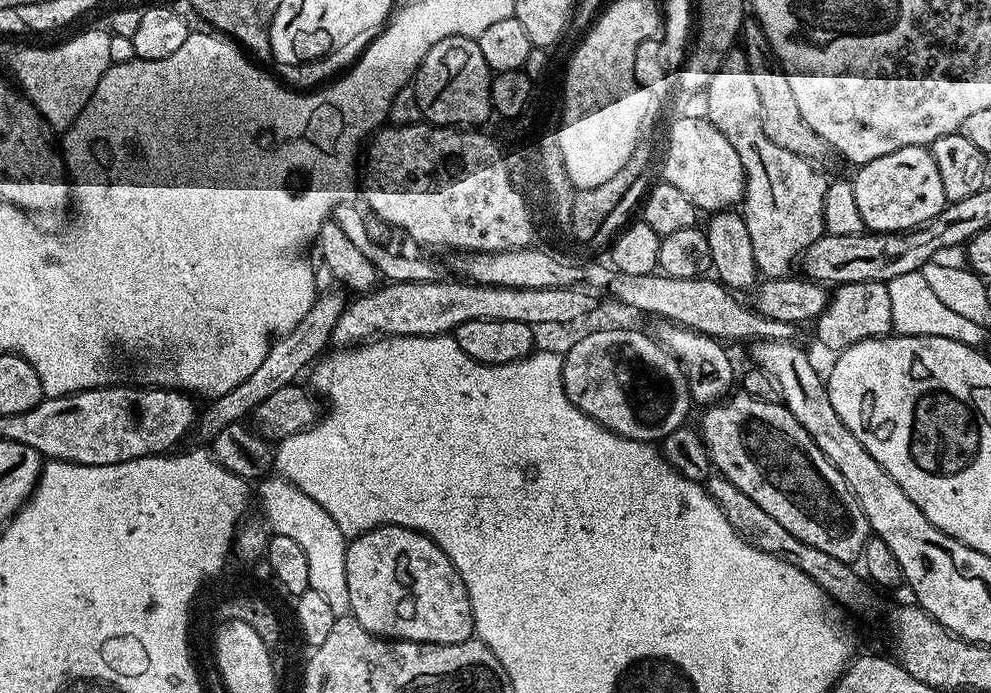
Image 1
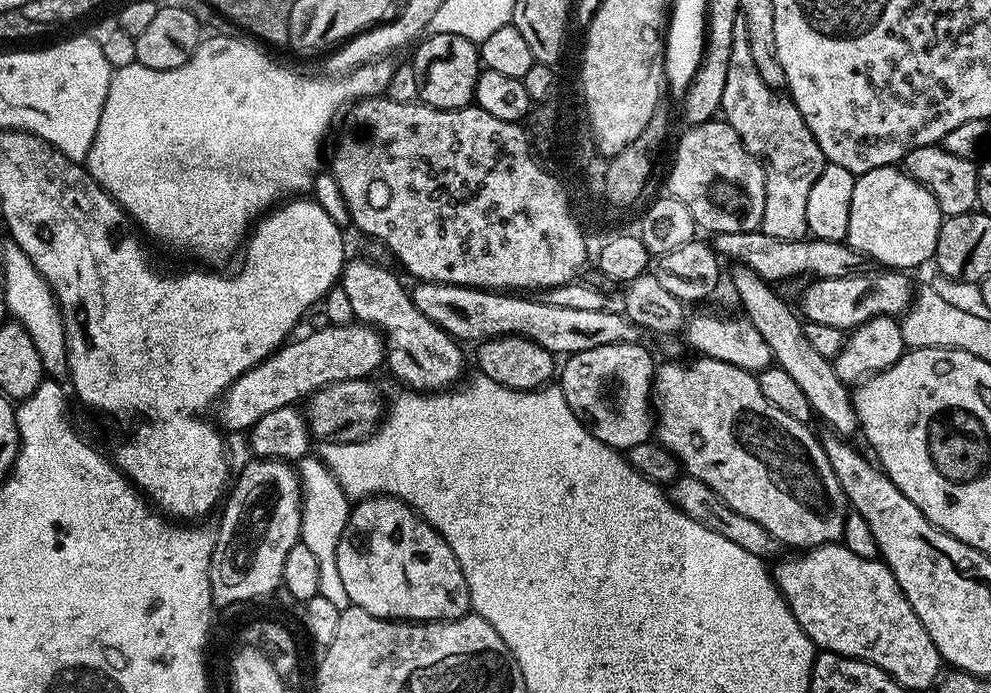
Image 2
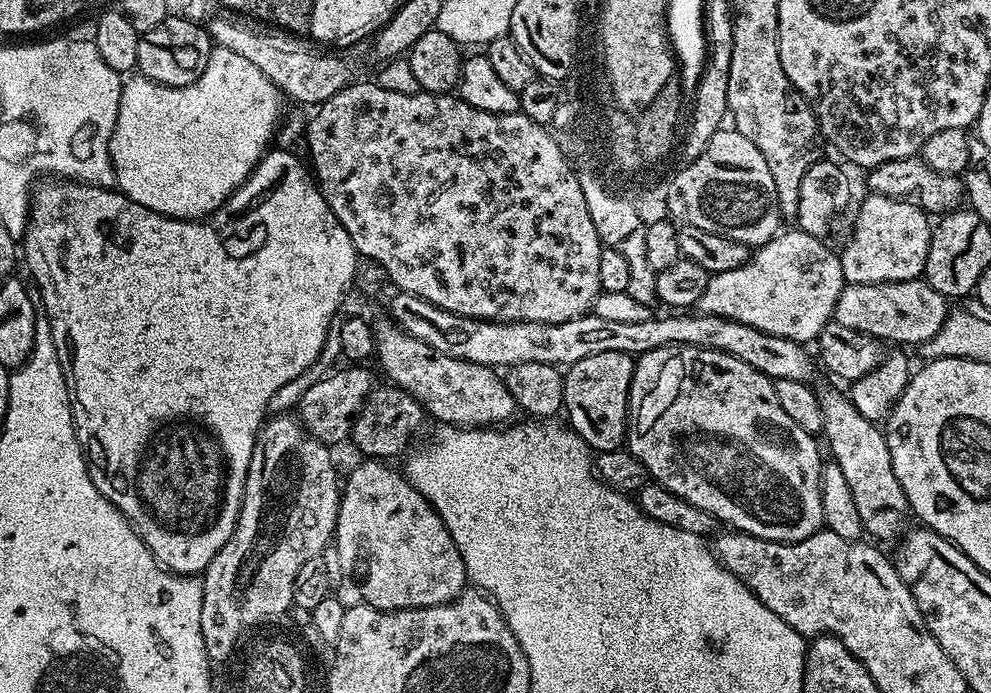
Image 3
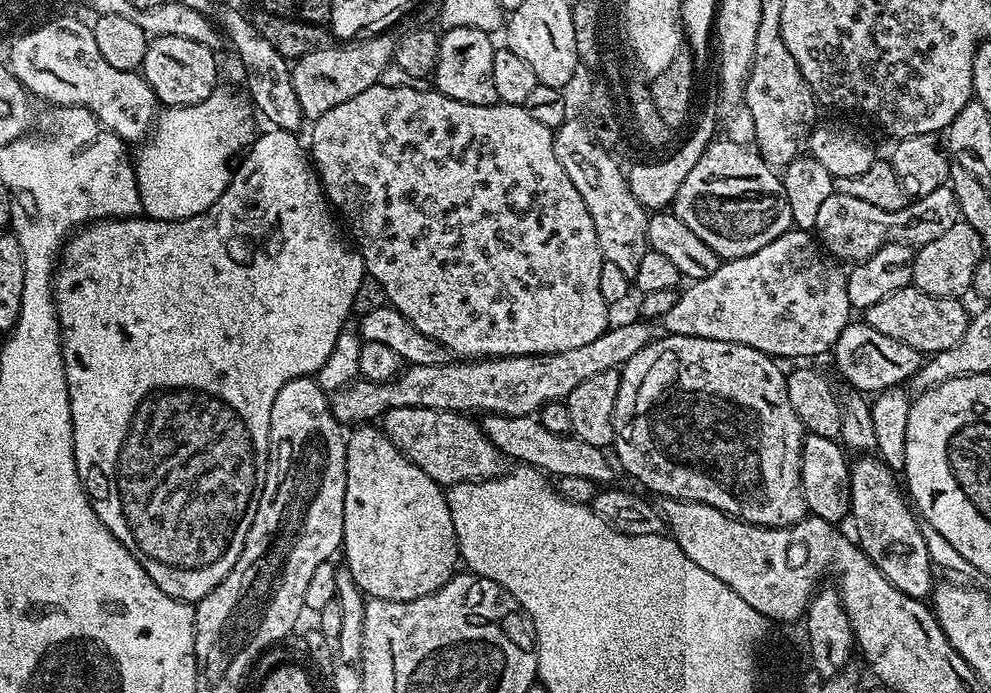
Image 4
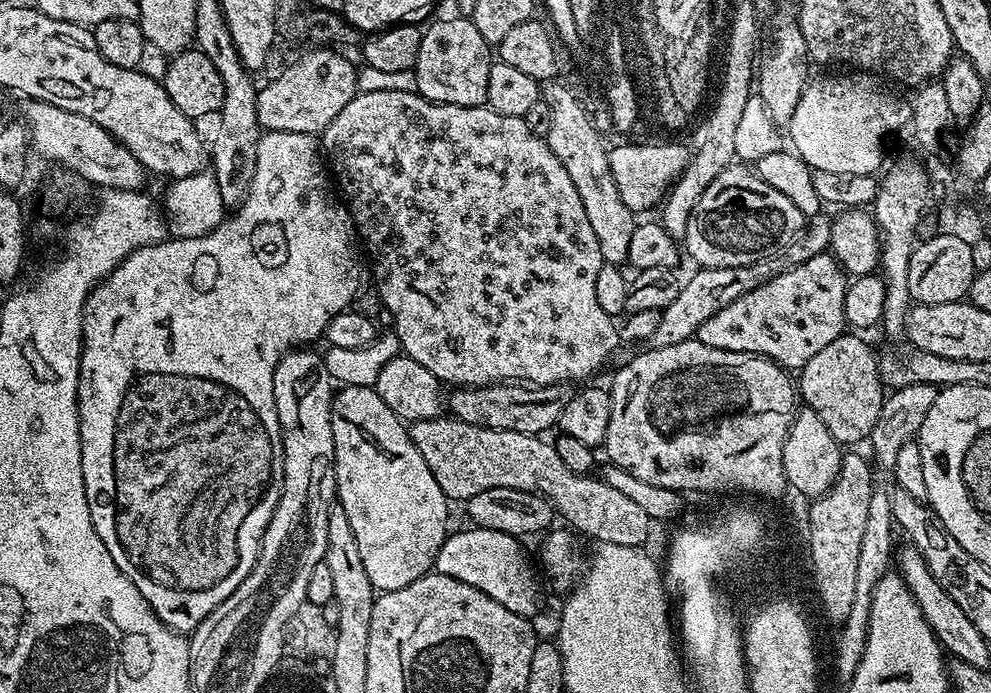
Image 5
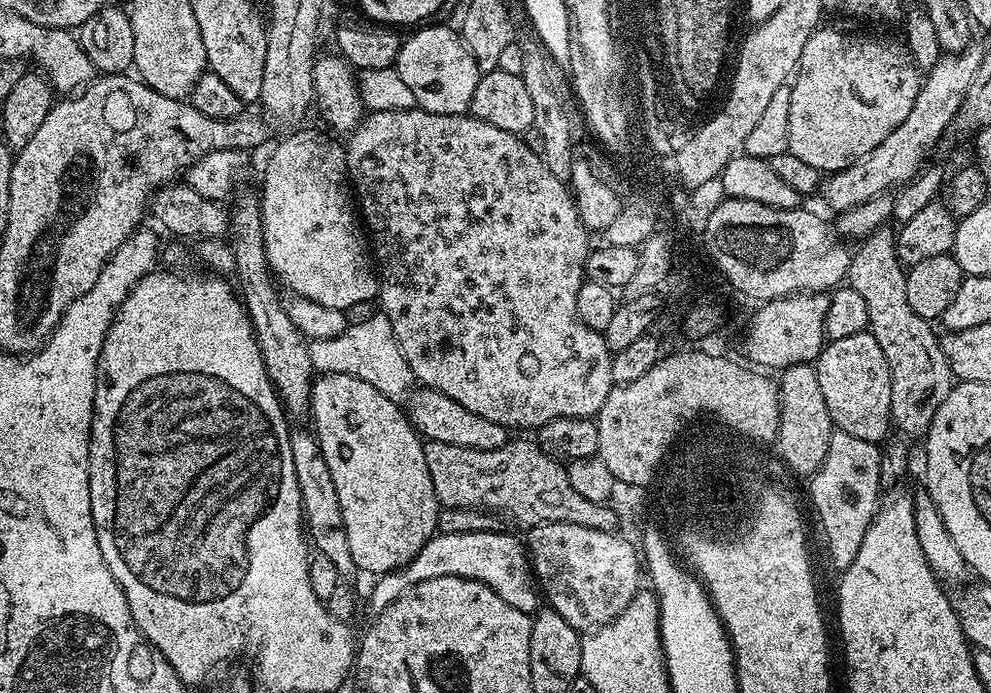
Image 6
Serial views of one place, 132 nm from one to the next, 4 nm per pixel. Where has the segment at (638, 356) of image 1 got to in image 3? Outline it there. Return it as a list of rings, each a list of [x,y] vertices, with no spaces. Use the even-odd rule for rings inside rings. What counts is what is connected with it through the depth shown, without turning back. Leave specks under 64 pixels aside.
[[[626,352],[590,354],[578,362],[567,365],[564,372],[564,407],[567,423],[572,431],[596,452],[609,452],[625,443],[630,427],[628,396],[633,395],[632,375],[636,360]]]

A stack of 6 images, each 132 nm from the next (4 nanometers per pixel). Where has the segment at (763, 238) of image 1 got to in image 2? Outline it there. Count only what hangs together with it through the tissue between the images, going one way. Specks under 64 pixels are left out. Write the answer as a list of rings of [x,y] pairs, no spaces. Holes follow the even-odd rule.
[[[743,18],[734,22],[730,66],[719,111],[764,171],[766,210],[762,214],[760,231],[770,234],[770,238],[805,239],[809,235],[806,201],[810,186],[818,182],[818,174],[822,174],[826,161],[798,106],[792,103],[792,97],[772,88],[762,80],[762,74],[758,74],[758,66],[754,66],[754,57],[750,54],[750,38]]]

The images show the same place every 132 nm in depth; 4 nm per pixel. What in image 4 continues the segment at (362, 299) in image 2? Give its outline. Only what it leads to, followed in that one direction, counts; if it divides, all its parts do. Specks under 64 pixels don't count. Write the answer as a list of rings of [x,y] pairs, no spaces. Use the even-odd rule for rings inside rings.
[[[488,414],[483,417],[482,427],[486,438],[490,442],[494,442],[496,449],[509,461],[516,460],[512,462],[519,462],[529,468],[539,468],[541,472],[552,478],[562,476],[590,478],[600,486],[607,485],[611,481],[608,479],[612,476],[613,461],[605,449],[590,446],[590,442],[578,438],[575,434],[566,436],[554,434],[550,430],[546,430],[546,426],[542,426],[535,415],[494,416]]]

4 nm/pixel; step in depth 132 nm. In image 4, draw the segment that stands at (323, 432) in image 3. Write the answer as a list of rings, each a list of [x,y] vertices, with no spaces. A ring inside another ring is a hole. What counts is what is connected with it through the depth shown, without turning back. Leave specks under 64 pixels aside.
[[[620,324],[609,327],[594,342],[575,350],[551,352],[545,356],[498,356],[476,358],[471,362],[442,364],[408,364],[386,384],[375,384],[363,378],[355,379],[331,397],[332,416],[341,426],[359,426],[376,422],[385,412],[402,406],[433,408],[461,414],[491,414],[494,416],[530,416],[551,400],[564,400],[586,378],[602,374],[602,370],[619,369],[638,350],[651,344],[654,333],[649,325]],[[648,327],[648,328],[647,328]],[[456,363],[456,364],[452,364]]]

